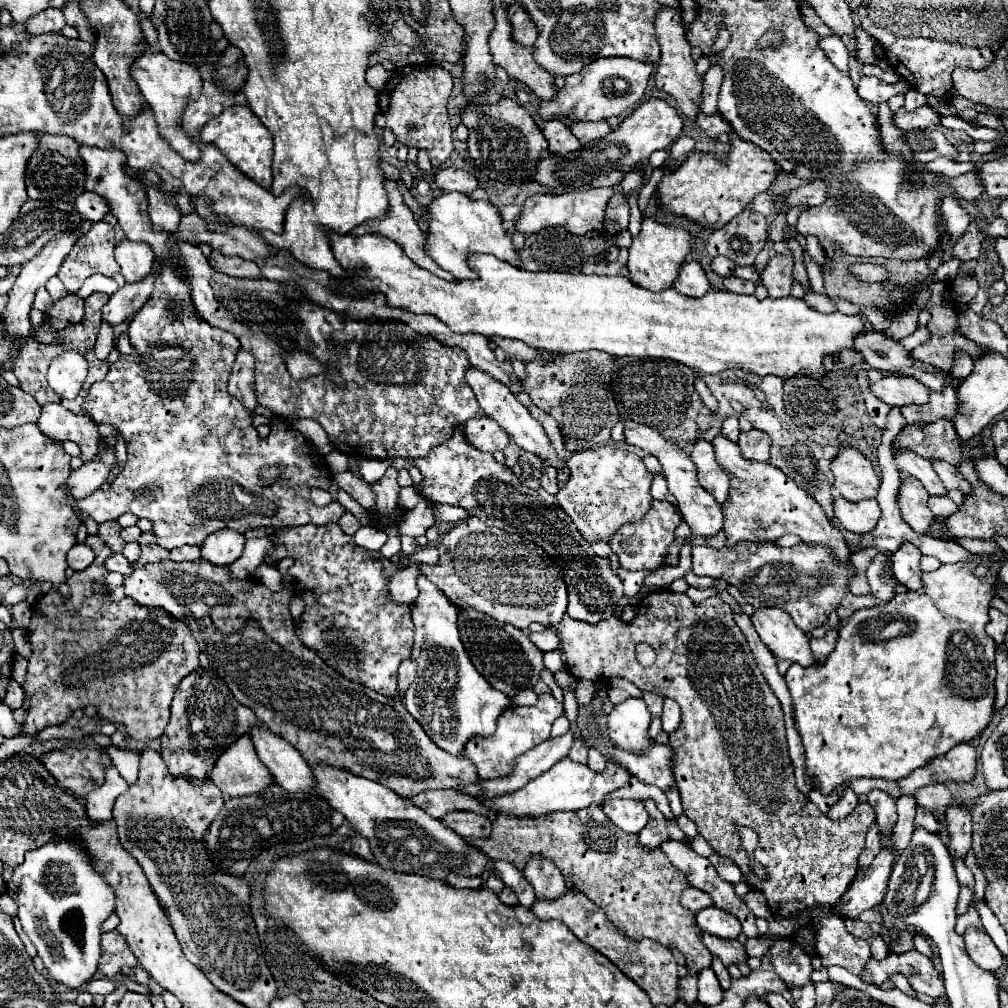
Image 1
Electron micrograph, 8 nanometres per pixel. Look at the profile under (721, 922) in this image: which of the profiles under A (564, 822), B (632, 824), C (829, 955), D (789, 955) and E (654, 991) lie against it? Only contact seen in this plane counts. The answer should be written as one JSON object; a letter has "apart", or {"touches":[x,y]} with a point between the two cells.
{"A":{"touches":[697,924]},"B":"apart","C":"apart","D":"apart","E":"apart"}

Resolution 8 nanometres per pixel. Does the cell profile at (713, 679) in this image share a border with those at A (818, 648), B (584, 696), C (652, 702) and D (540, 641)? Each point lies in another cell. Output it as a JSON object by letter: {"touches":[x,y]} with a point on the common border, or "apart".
{"A":"apart","B":{"touches":[586,679]},"C":{"touches":[653,692]},"D":{"touches":[556,634]}}

